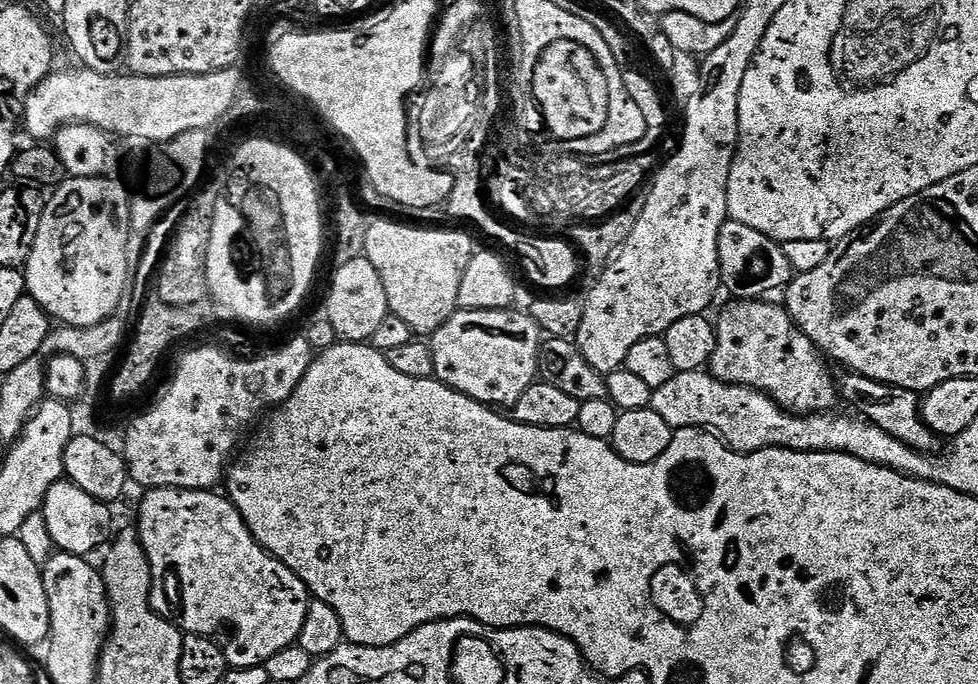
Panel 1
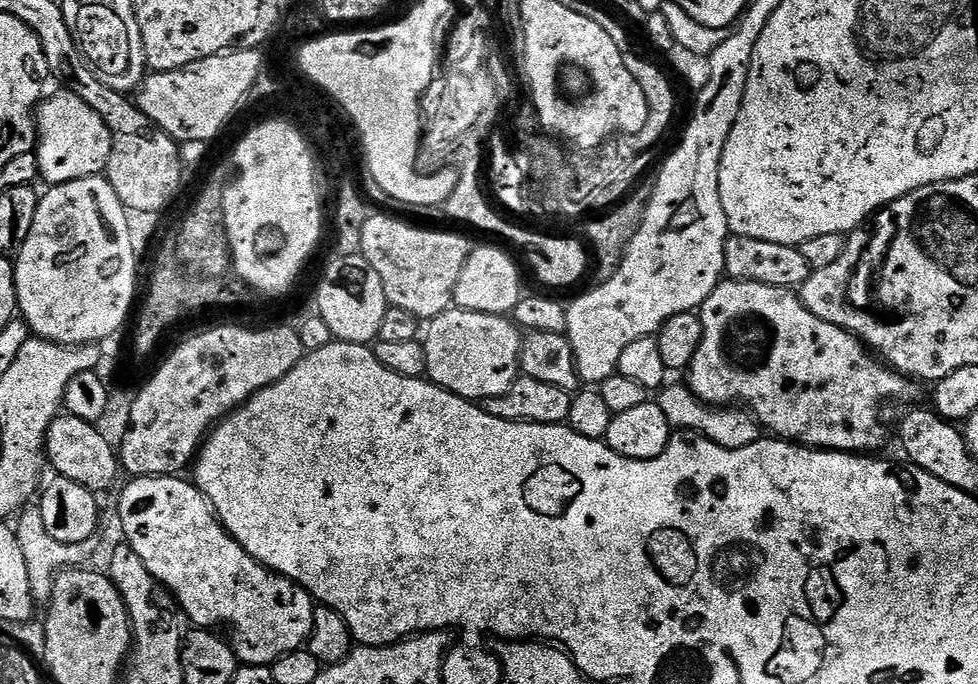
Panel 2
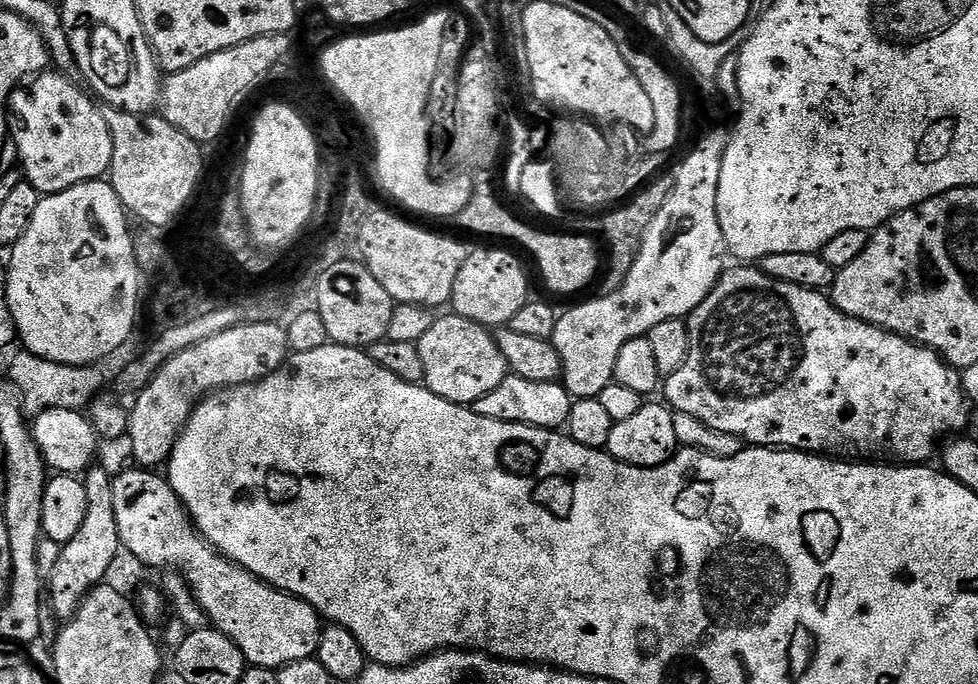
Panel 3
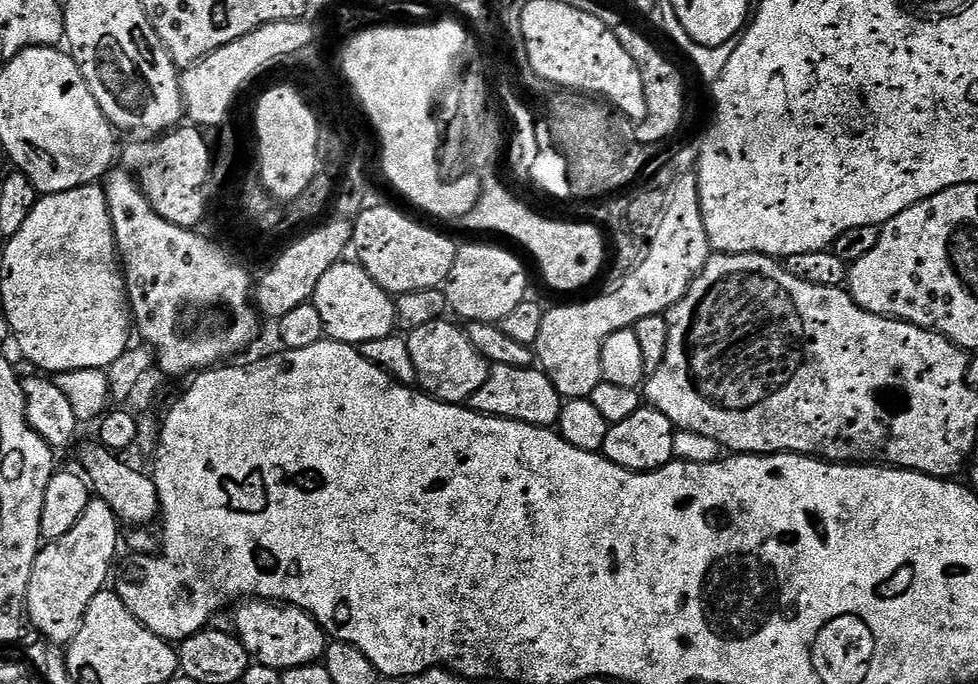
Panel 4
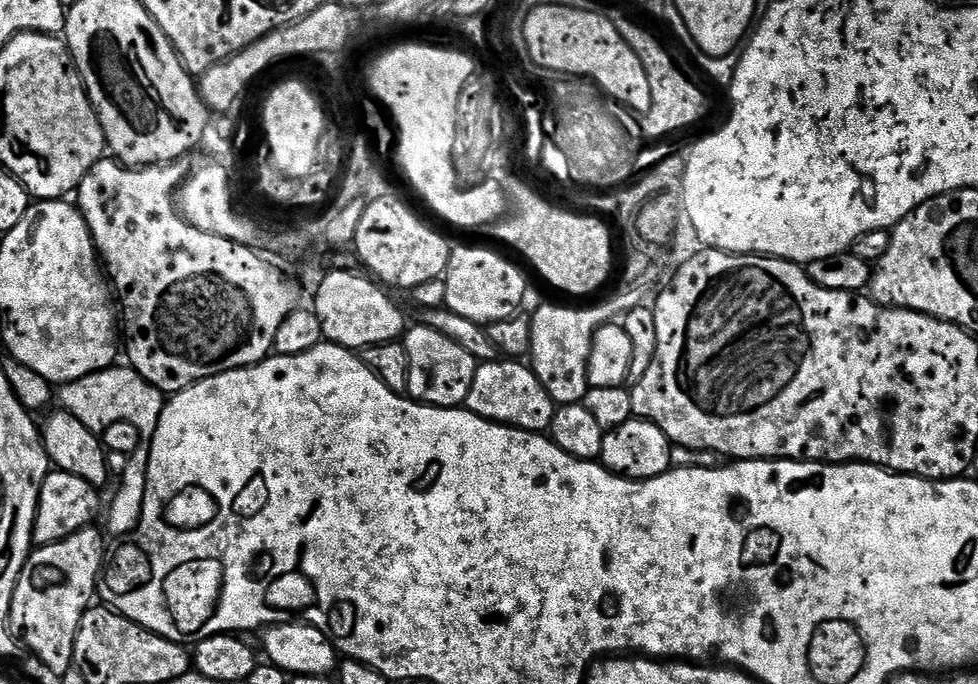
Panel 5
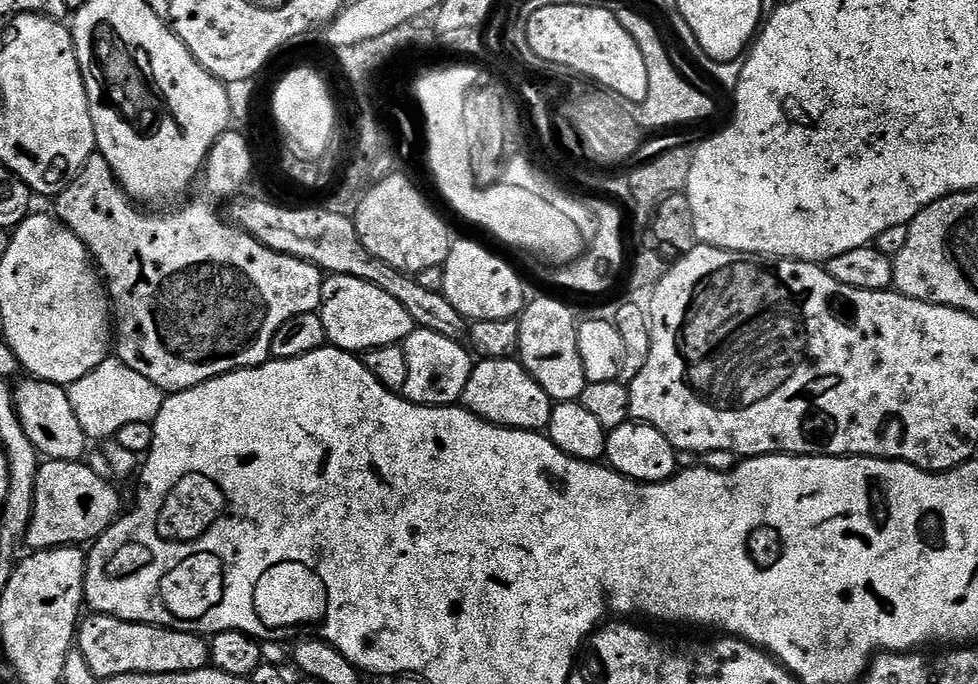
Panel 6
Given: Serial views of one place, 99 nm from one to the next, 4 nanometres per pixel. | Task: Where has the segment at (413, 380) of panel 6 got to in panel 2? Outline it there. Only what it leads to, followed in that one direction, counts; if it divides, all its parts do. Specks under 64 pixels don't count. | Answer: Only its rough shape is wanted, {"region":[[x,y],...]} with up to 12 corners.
{"region":[[455,306],[422,336],[427,379],[464,400],[521,375],[521,329]]}

